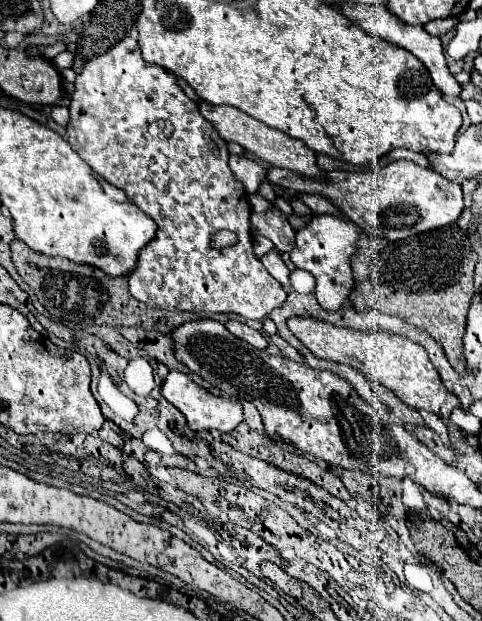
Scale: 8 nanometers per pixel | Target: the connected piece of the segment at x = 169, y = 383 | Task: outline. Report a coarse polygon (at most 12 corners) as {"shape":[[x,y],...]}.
{"shape":[[168,373],[162,395],[192,431],[234,431],[238,401],[212,395],[186,373]]}

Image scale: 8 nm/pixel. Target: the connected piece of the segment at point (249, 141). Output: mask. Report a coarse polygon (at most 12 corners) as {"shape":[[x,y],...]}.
{"shape":[[198,101],[222,139],[272,167],[324,177],[302,141],[230,105]]}

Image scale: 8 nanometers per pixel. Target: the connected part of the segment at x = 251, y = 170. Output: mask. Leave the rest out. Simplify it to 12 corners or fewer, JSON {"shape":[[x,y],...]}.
{"shape":[[245,156],[229,166],[246,193],[256,193],[267,169]]}

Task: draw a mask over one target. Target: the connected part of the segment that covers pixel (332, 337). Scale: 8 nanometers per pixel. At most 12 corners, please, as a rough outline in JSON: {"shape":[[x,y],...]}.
{"shape":[[290,317],[320,359],[344,363],[406,405],[450,417],[458,399],[398,317],[374,331]]}

